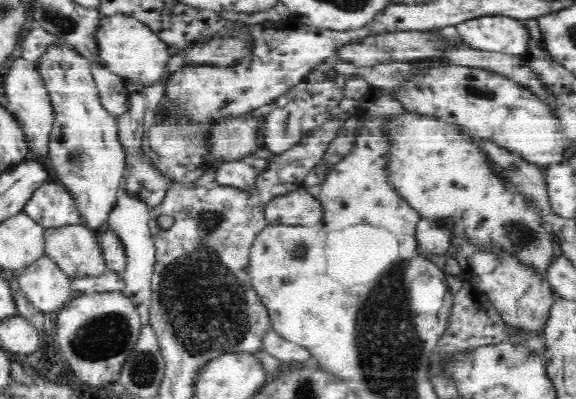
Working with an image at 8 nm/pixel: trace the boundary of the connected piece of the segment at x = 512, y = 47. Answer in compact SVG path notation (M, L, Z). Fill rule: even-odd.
M506 16L476 18L456 29L462 41L472 49L523 57L533 51L530 32L518 19Z

